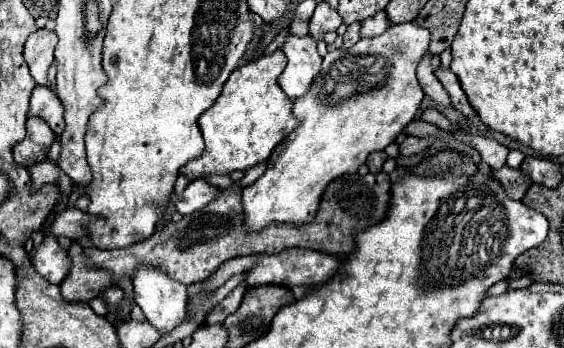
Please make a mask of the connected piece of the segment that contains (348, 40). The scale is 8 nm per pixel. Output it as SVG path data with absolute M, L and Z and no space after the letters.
M355 22L355 24L351 24L349 28L347 28L347 32L343 34L343 50L349 50L355 42L359 40L359 24Z

